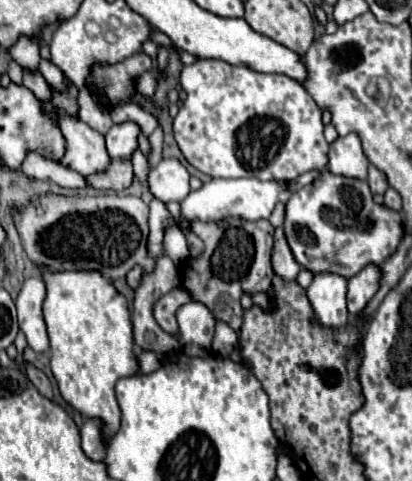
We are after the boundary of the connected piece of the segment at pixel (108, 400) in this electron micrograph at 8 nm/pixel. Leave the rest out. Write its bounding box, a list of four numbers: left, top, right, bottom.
[40,265,138,437]

